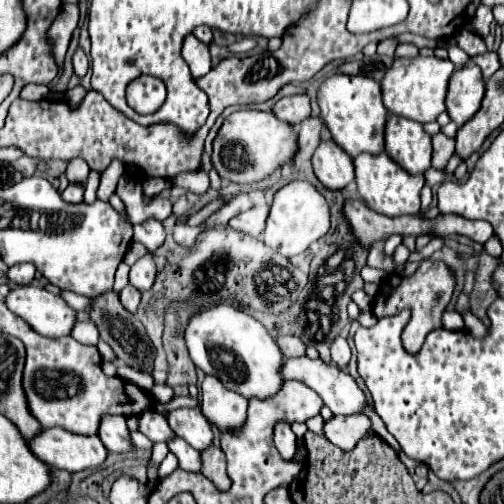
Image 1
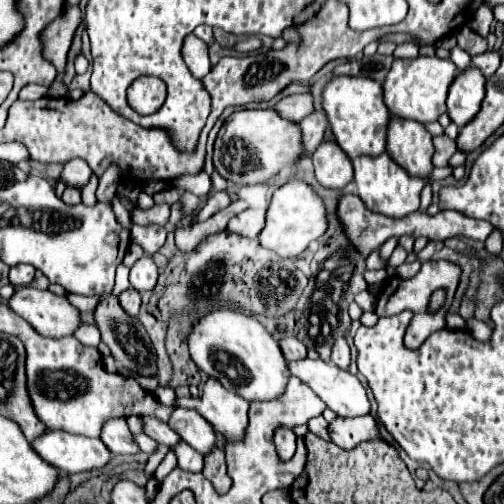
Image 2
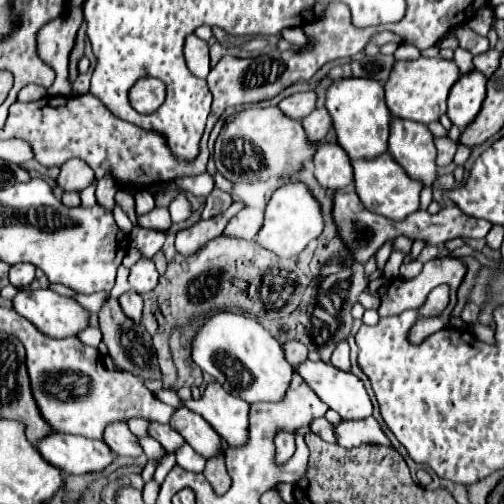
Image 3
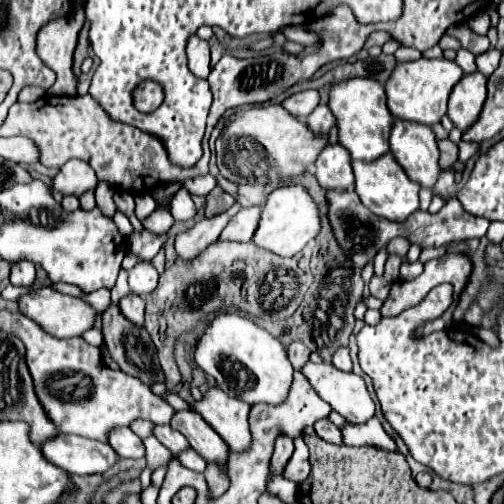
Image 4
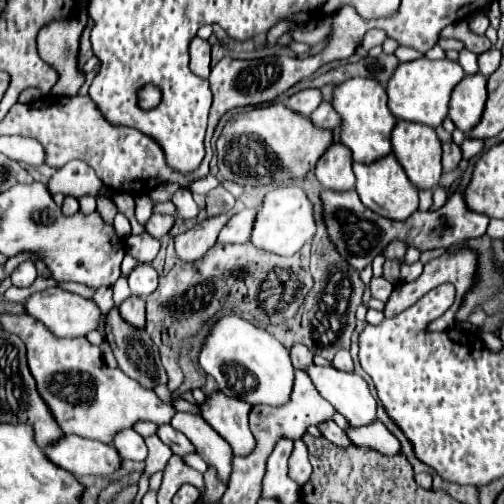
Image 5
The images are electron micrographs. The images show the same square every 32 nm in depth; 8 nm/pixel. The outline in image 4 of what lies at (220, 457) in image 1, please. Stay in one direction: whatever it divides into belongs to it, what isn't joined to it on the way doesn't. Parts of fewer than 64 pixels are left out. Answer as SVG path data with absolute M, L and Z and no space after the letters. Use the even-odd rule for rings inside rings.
M208 462L208 464L206 464L204 478L206 478L206 482L208 482L210 492L212 492L214 498L216 498L216 496L222 496L222 494L228 490L228 486L230 486L228 474L226 474L226 472L222 470L222 466L216 464L216 462Z

